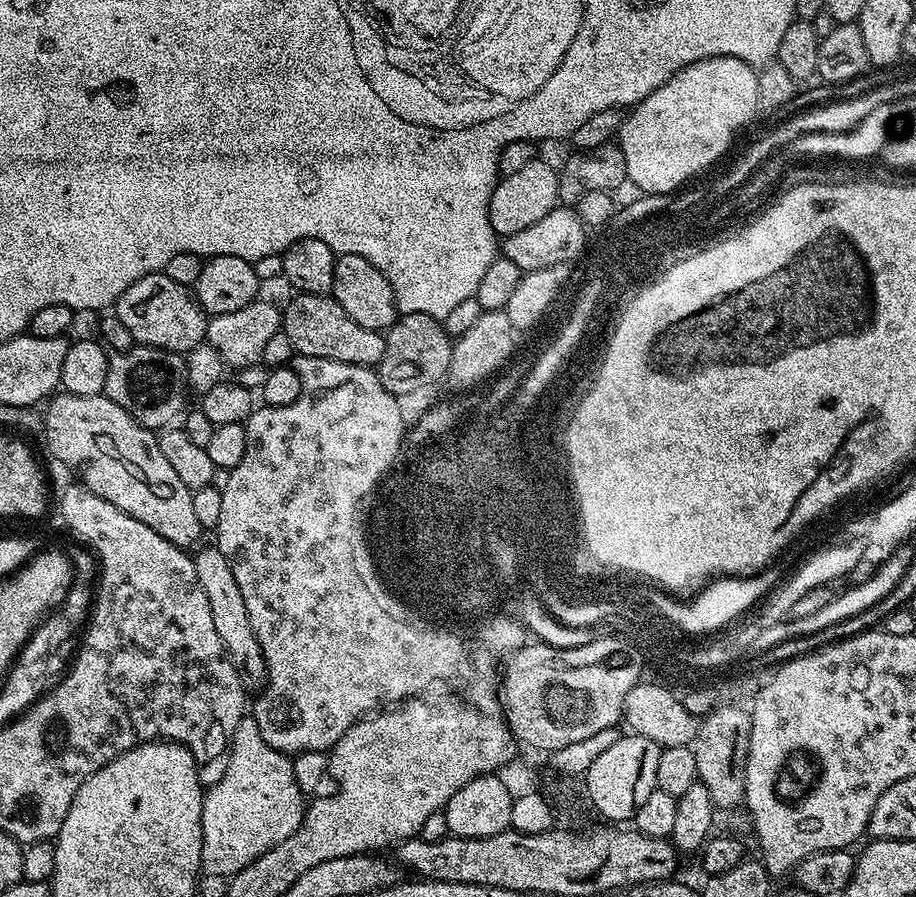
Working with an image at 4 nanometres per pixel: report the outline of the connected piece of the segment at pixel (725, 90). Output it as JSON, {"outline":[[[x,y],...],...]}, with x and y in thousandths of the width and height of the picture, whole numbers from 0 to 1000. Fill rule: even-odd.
{"outline":[[[781,62],[779,65],[771,65],[758,69],[753,74],[749,74],[745,78],[740,78],[740,82],[733,85],[723,96],[718,96],[718,100],[714,100],[714,105],[710,105],[704,111],[699,113],[680,130],[675,148],[675,162],[683,176],[683,190],[686,191],[684,200],[695,205],[700,210],[699,214],[703,216],[723,216],[737,215],[743,207],[750,206],[752,202],[760,198],[767,187],[773,187],[795,164],[799,161],[799,155],[803,152],[807,143],[812,143],[821,133],[824,132],[825,125],[830,120],[830,110],[828,109],[828,87],[825,86],[826,77],[820,71],[810,69],[800,62]]]}

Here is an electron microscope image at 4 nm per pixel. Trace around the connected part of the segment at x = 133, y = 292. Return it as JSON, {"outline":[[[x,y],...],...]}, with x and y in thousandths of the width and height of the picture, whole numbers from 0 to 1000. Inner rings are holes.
{"outline":[[[169,303],[159,310],[151,310],[127,333],[124,351],[142,368],[150,385],[162,385],[204,395],[212,386],[224,382],[228,353],[218,342],[213,329],[206,322],[190,314],[178,303]]]}

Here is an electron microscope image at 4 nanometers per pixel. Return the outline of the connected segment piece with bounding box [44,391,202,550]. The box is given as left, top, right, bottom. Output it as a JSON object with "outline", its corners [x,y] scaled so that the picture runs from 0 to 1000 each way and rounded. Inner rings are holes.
{"outline":[[[67,436],[51,447],[50,454],[48,488],[55,506],[73,525],[75,522],[84,526],[86,538],[96,547],[116,555],[116,560],[129,564],[142,577],[159,582],[168,595],[177,595],[190,609],[205,613],[219,605],[221,590],[212,573],[211,545],[194,533],[181,506],[177,506],[175,487],[167,478],[154,474],[112,439],[86,441]]]}

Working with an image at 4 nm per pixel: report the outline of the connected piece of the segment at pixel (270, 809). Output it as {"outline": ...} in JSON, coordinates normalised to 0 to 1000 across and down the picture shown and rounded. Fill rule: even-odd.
{"outline":[[[269,796],[260,805],[247,839],[249,853],[236,870],[236,875],[224,882],[221,894],[221,952],[218,971],[225,978],[251,979],[273,961],[286,957],[290,948],[312,939],[332,911],[333,884],[321,872],[319,848],[305,838],[282,814],[282,805]]]}

